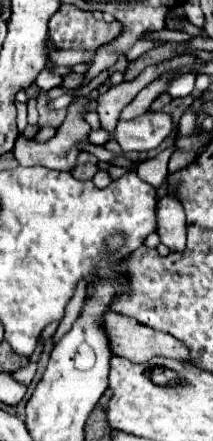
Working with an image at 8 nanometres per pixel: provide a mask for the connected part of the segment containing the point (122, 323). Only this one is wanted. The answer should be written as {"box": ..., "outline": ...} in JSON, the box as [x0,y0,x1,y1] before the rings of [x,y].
{"box":[104,313,188,363],"outline":[[[106,313],[104,331],[108,335],[112,353],[126,357],[134,363],[146,363],[154,355],[188,359],[188,349],[184,347],[184,343],[172,339],[172,335],[168,333],[150,329],[132,317]]]}

